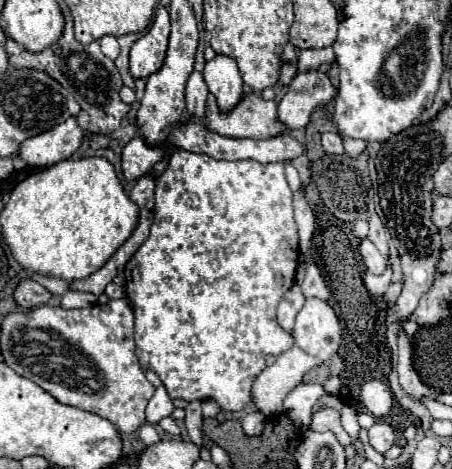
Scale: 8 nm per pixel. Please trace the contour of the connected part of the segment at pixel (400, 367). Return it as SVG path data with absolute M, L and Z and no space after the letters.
M399 329L399 337L397 337L397 345L399 345L399 359L397 359L397 373L399 373L399 383L403 385L403 389L421 399L423 395L431 395L435 397L435 393L425 387L417 375L417 371L411 365L411 345L409 345L409 337L403 329Z

